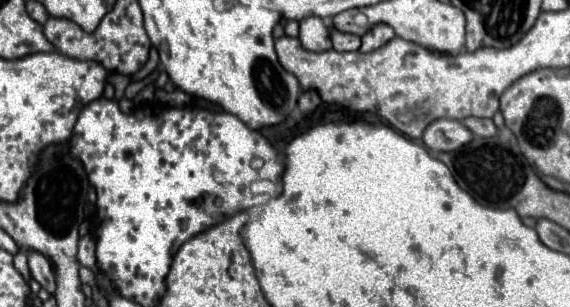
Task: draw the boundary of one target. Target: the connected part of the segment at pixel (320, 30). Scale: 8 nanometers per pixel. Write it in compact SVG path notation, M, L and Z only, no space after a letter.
M309 16L301 20L301 30L299 30L299 42L303 44L305 50L311 52L323 52L331 48L331 38L329 38L329 28L323 18Z

